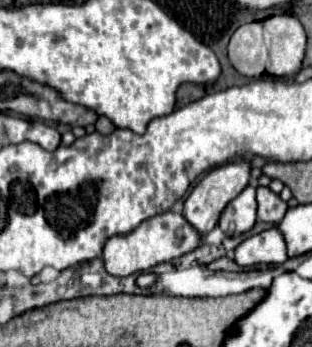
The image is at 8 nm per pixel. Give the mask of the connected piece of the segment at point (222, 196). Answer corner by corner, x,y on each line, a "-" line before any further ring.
237,159
233,163
225,163
221,167
211,169
189,193
189,197
183,203
183,217
191,223
191,227
201,235
201,241
205,241
205,237
211,233
211,229
215,229
215,225
219,223
221,211
229,205
229,201
233,201
249,183
249,161

